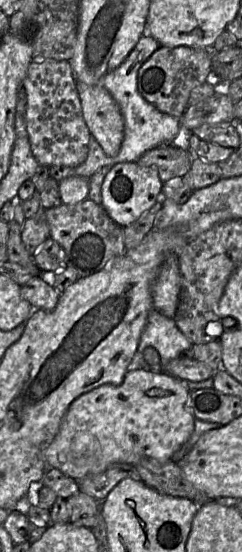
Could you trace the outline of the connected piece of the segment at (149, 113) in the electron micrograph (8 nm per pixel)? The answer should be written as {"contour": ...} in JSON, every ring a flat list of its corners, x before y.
{"contour":[[144,34,124,62,103,76,100,81,100,84,110,92,119,105,124,118,124,139,119,153,112,156,113,166,123,162,138,162,146,151,162,145,172,145,181,132,180,118,160,111,146,101,138,91,139,69,160,46,159,42,151,35]]}

